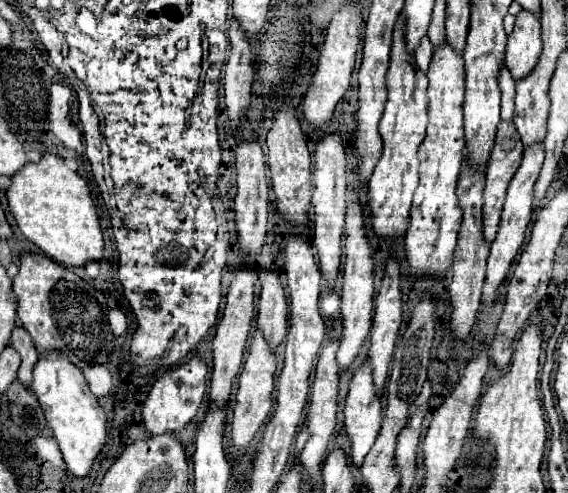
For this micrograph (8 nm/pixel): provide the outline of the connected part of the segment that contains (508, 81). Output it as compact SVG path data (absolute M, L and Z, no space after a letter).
M502 67L498 73L498 87L502 91L502 121L508 121L508 123L512 121L512 115L514 115L514 95L516 95L514 85L516 81L512 79L510 71Z

